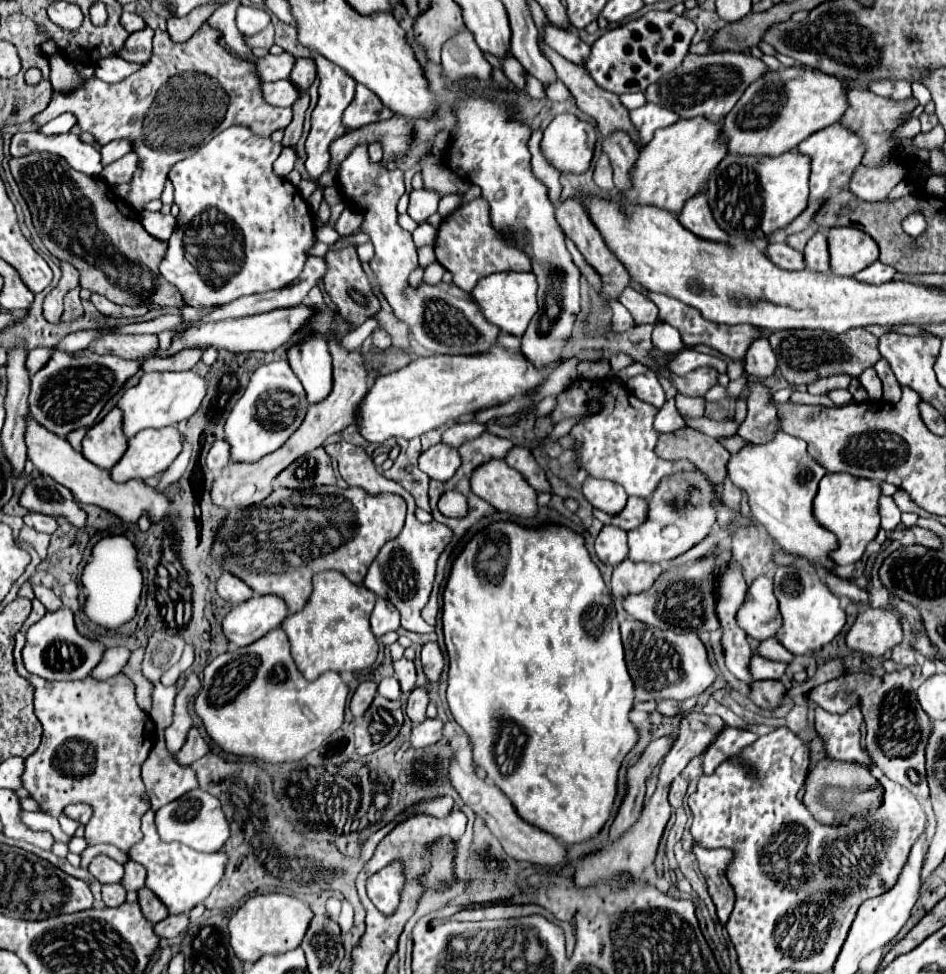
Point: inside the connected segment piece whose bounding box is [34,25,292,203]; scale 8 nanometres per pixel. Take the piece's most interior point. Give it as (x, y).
(187, 93)

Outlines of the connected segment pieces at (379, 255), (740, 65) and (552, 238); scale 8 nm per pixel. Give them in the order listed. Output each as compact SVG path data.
M362 145L356 147L352 155L348 155L348 159L340 165L338 185L346 195L348 207L364 213L362 227L370 235L376 249L370 267L378 277L382 295L392 305L396 317L408 325L414 339L438 355L474 355L490 351L496 345L500 329L490 325L482 313L478 313L478 305L470 301L470 293L458 289L454 283L422 283L418 289L408 285L408 275L418 269L418 253L412 235L398 225L396 205L398 199L406 193L402 171L388 171L382 167L382 163L372 165L368 159L368 147Z
M728 51L728 53L686 55L682 67L678 65L678 69L674 69L674 73L666 73L662 81L648 85L644 95L648 103L666 107L678 113L682 119L704 115L710 121L718 123L726 117L726 113L730 113L730 109L736 105L736 101L746 91L746 87L758 77L762 77L766 71L768 69L760 59L754 59L752 55L744 55L744 53Z
M460 99L458 101L458 133L452 133L452 145L446 155L446 167L454 173L460 175L460 169L472 167L472 171L466 175L466 179L478 187L482 187L482 197L490 203L492 207L492 223L496 229L502 231L512 231L514 241L526 251L526 255L532 261L532 271L538 277L538 313L530 321L526 333L522 335L522 345L520 351L522 355L536 367L542 369L546 365L556 363L562 357L562 351L566 343L570 341L570 333L576 321L576 315L580 313L580 269L574 265L566 243L564 243L564 233L556 223L554 217L554 205L548 199L546 187L532 175L530 169L530 151L528 151L528 139L530 139L530 129L518 121L512 121L508 117L508 105L488 101L488 99Z

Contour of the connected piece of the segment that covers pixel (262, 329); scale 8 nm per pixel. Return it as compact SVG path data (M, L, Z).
M296 305L296 307L286 307L286 309L274 309L268 313L260 313L254 317L240 317L240 319L226 319L226 321L216 321L216 323L200 323L188 327L182 335L172 337L172 345L168 349L156 349L150 353L150 357L170 357L182 349L190 347L214 347L214 349L228 349L232 353L246 353L246 351L272 351L286 343L296 329L300 329L304 323L310 321L314 315L312 307L306 305Z

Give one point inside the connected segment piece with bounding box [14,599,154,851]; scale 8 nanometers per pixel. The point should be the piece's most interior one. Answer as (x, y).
(96, 737)

